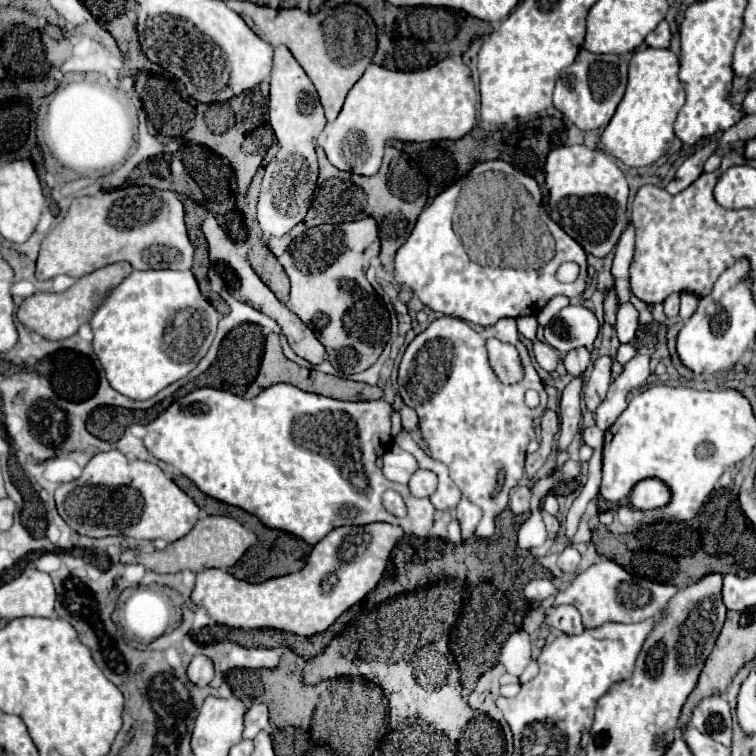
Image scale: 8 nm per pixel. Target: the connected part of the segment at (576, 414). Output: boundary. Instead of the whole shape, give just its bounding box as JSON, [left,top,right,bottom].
[555,377,583,453]

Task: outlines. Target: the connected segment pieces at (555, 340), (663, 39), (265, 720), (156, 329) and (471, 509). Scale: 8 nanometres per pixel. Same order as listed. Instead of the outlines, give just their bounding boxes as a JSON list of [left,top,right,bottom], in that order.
[[545,305,599,351],[645,21,671,49],[243,703,269,739],[91,271,221,401],[455,499,483,541]]

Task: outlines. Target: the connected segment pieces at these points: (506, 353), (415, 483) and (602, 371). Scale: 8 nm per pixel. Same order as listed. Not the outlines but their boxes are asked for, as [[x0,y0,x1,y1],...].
[[487,339,521,367],[409,469,437,497],[583,357,611,411]]

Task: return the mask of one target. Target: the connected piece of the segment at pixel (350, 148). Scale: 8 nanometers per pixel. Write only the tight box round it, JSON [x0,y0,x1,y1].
[319,57,477,177]

